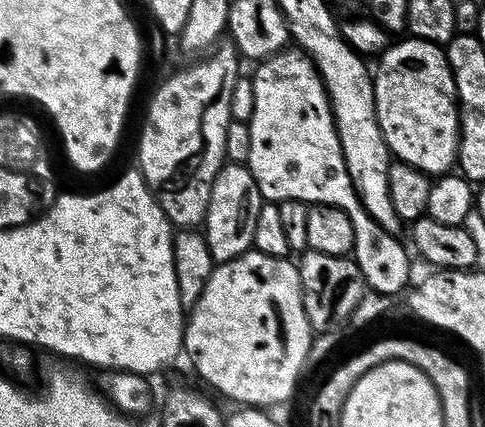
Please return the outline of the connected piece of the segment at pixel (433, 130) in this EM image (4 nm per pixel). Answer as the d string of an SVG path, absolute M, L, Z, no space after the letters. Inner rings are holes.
M403 38L400 44L392 43L378 57L379 69L373 72L375 81L375 113L381 126L387 148L400 164L408 164L438 178L456 167L460 152L459 102L455 98L455 79L447 61L446 51L433 42Z

